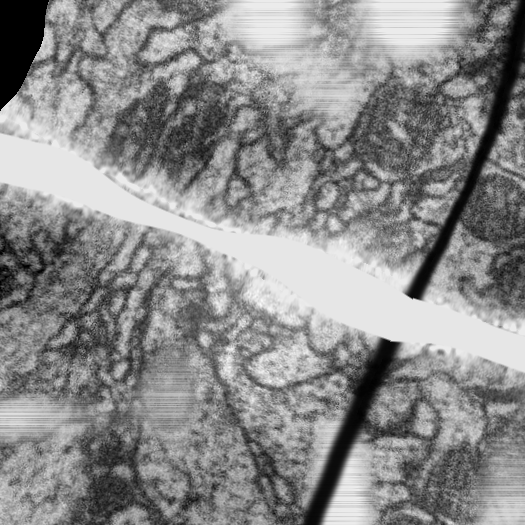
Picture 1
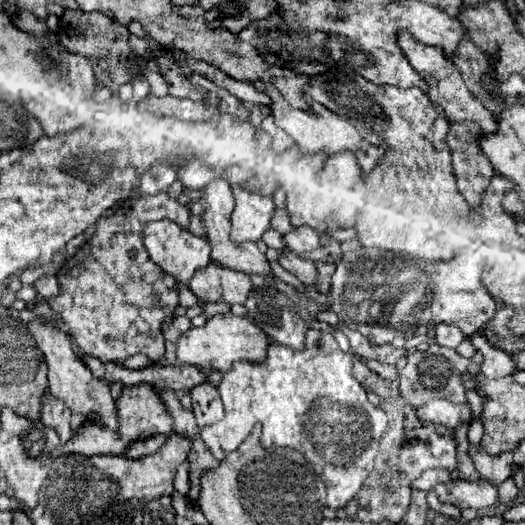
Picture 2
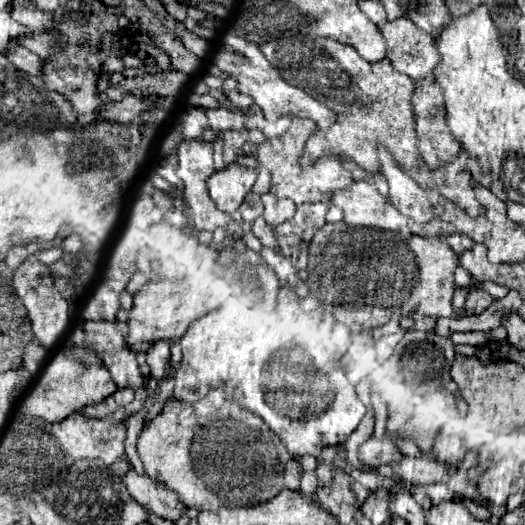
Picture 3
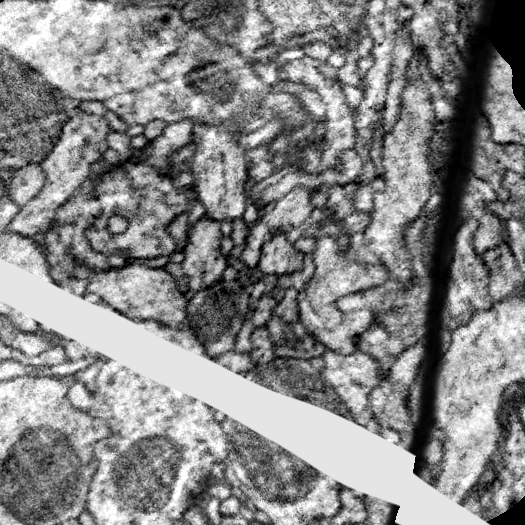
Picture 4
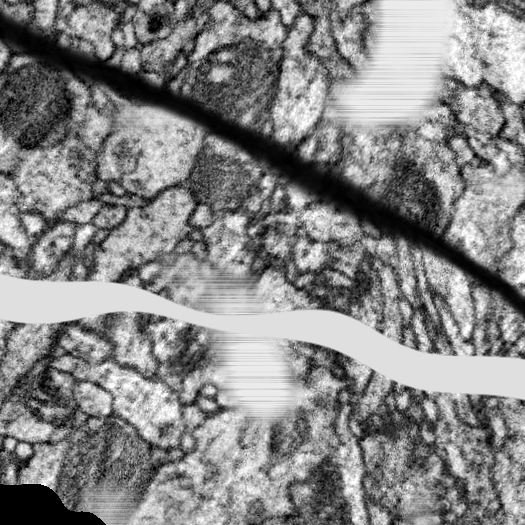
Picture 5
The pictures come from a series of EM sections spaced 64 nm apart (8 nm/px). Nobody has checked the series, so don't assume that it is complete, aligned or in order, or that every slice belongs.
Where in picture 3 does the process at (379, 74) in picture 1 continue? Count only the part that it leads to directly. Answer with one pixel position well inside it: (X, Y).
(363, 206)

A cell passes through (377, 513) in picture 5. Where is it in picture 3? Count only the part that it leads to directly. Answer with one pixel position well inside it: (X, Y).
(27, 61)

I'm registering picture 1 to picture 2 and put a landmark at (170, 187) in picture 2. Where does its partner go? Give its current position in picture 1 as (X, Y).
(215, 341)

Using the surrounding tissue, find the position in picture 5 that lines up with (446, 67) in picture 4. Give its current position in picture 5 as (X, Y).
(496, 329)

